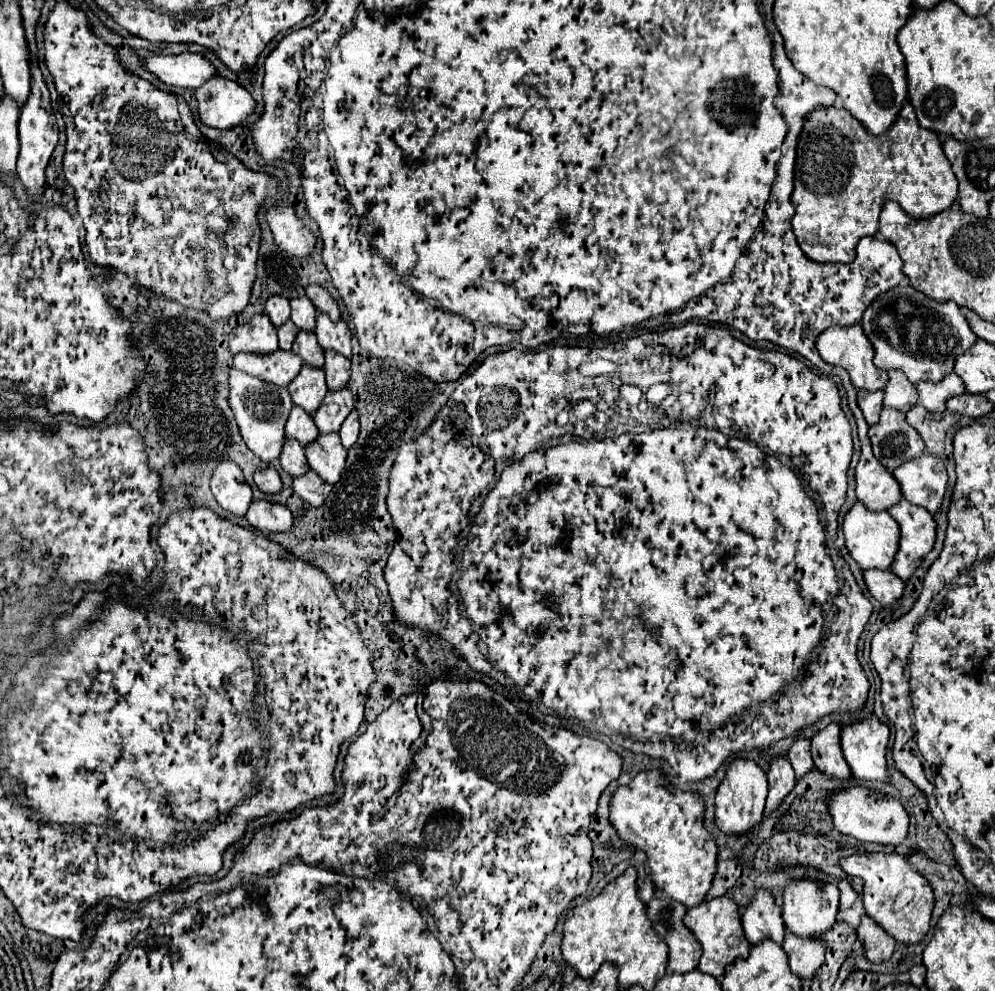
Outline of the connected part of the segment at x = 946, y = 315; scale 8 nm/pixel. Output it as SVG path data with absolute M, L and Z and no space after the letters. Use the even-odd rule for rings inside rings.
M898 285L878 295L864 311L862 327L874 347L874 365L880 369L900 369L912 383L940 381L954 369L956 355L976 343L960 307L952 301L938 305L910 285Z

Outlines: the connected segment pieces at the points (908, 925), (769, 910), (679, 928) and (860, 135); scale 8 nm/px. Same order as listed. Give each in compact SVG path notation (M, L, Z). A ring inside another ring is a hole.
M874 853L874 855L850 855L842 859L842 869L848 875L856 875L864 881L862 901L866 913L888 931L898 943L918 943L930 929L930 917L934 909L934 893L930 883L910 869L910 863L902 855Z
M756 889L754 899L742 911L742 927L746 939L752 945L758 945L762 939L782 943L784 939L782 911L768 889Z
M654 899L648 903L648 919L670 947L668 969L674 973L694 971L702 955L698 939L682 923L684 911L684 905L672 899Z
M904 103L896 123L892 125L892 129L888 131L888 135L882 135L882 137L872 137L846 109L816 109L816 113L812 113L812 117L808 117L806 125L804 125L804 133L800 135L800 145L798 145L798 159L796 159L796 179L794 179L794 191L792 191L792 205L796 209L796 215L792 219L792 231L798 239L798 245L800 249L804 251L804 255L816 263L852 263L854 257L856 257L856 245L862 237L872 237L876 235L878 231L878 215L880 215L880 209L884 207L886 201L896 201L904 213L908 213L910 217L914 219L928 219L944 209L948 209L954 201L956 201L956 195L958 195L958 181L952 173L952 167L948 165L948 159L944 159L944 153L940 149L940 139L934 135L934 133L928 133L928 129L922 129L918 125L918 119L916 119L916 113L912 111L912 107L908 103Z

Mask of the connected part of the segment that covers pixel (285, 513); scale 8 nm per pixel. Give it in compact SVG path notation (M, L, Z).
M252 499L246 519L248 519L248 525L260 533L288 531L294 521L290 509L272 499Z

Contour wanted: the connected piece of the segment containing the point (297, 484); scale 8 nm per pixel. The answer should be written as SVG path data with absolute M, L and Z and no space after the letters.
M312 469L300 477L294 477L292 483L294 491L308 503L308 505L322 505L324 497L328 497L328 493L332 491L332 485L326 483L318 473L314 473Z

